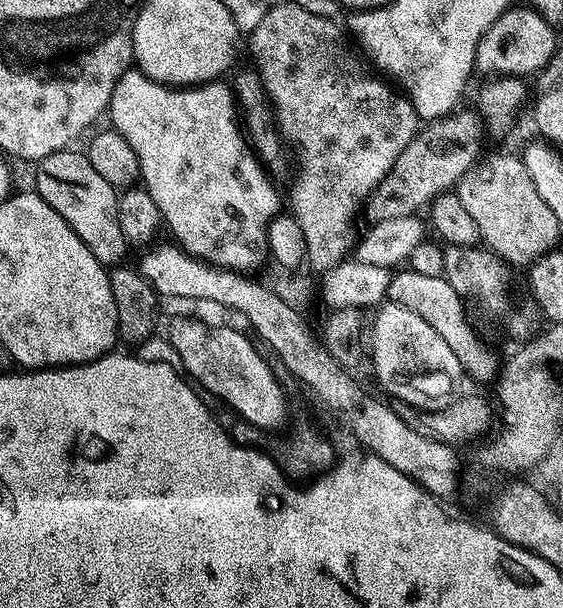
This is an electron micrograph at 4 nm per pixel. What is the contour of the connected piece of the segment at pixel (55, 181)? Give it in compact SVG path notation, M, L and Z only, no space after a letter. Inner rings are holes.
M74 148L57 150L52 156L44 156L33 167L33 189L48 205L84 240L84 248L96 256L96 260L103 266L110 268L121 263L128 249L124 232L120 232L118 219L119 191L108 180L103 180L97 175L92 164L86 159L85 153L74 151Z

